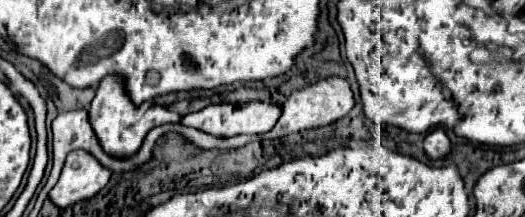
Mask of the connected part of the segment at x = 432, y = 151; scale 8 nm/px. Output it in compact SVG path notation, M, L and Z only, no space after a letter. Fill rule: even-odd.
M436 128L434 132L430 132L424 138L424 152L430 160L444 158L450 152L450 138L446 136L446 132L442 128Z

